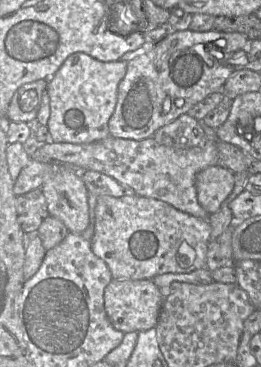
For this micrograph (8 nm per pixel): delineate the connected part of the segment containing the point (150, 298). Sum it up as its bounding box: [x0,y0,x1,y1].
[104,279,164,332]

